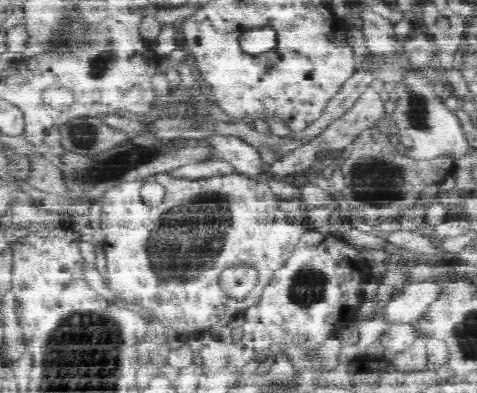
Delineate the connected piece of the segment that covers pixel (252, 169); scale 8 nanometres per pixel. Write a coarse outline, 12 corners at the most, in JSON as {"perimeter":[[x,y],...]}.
{"perimeter":[[212,135],[234,172],[258,181],[266,163],[252,143],[234,135]]}

